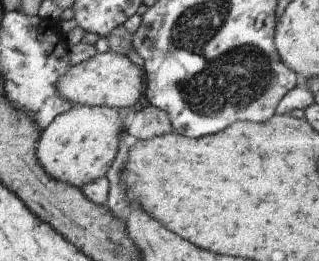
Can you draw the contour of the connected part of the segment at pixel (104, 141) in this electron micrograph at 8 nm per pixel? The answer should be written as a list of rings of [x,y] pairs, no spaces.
[[[73,105],[42,131],[37,146],[39,165],[52,178],[79,188],[106,176],[117,157],[120,139],[127,130],[126,110],[109,105]]]

